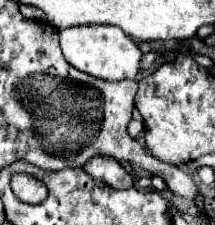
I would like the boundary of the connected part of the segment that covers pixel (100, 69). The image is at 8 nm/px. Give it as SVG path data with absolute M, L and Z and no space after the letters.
M76 25L70 29L62 29L60 49L64 59L70 65L74 65L78 71L84 71L92 77L106 79L106 81L136 79L140 57L142 57L136 43L126 33L122 33L122 29L112 25Z

